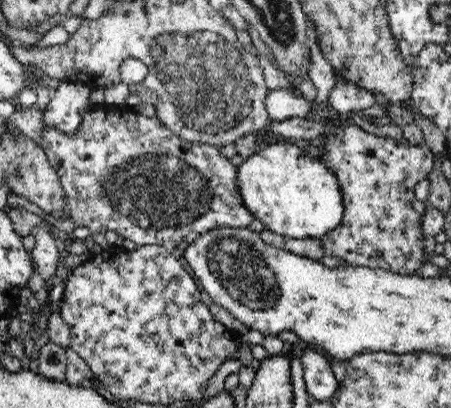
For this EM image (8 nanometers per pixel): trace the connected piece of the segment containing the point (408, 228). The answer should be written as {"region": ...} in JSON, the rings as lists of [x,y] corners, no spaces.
{"region":[[[339,120],[328,128],[331,133],[314,143],[326,149],[319,160],[333,170],[339,182],[343,217],[333,231],[319,237],[325,246],[325,256],[341,257],[344,263],[415,276],[417,269],[431,256],[425,254],[421,216],[413,208],[414,187],[430,174],[433,151],[413,133],[395,143],[389,137],[366,133],[351,122]]]}

